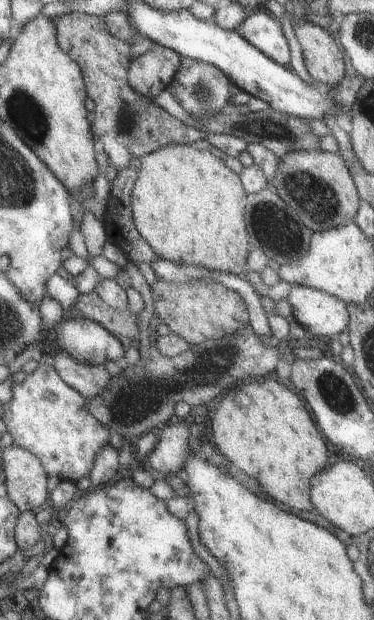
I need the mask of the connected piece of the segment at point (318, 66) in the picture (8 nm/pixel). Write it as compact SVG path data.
M308 21L299 23L294 36L300 43L308 74L326 89L338 88L338 82L344 78L345 66L340 45L331 32Z

